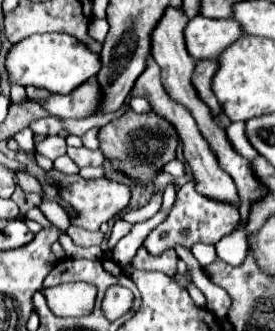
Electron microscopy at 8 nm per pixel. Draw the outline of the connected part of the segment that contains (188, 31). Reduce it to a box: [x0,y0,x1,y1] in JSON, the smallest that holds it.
[185,17,241,59]

